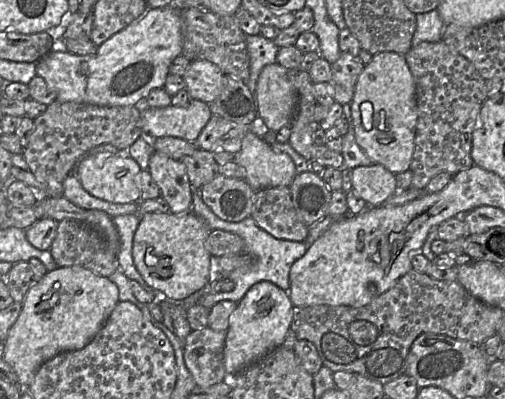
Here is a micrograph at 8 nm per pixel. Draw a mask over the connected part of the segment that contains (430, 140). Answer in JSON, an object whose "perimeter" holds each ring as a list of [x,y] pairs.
{"perimeter":[[[443,41],[421,42],[412,47],[404,56],[415,81],[418,108],[414,152],[410,164],[411,187],[425,189],[430,179],[438,173],[447,172],[455,175],[474,165],[471,157],[472,133],[480,109],[488,98],[486,80],[481,77],[469,60],[459,55]]]}

